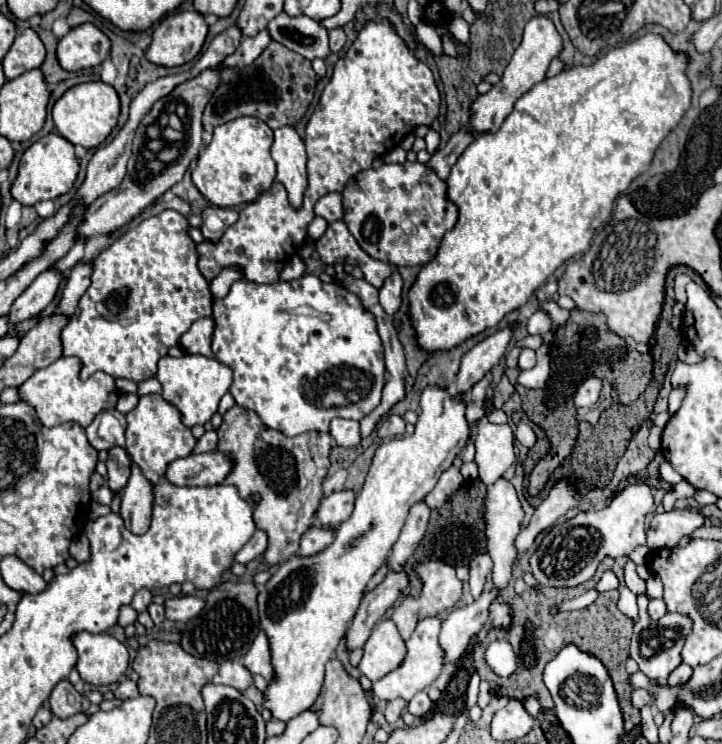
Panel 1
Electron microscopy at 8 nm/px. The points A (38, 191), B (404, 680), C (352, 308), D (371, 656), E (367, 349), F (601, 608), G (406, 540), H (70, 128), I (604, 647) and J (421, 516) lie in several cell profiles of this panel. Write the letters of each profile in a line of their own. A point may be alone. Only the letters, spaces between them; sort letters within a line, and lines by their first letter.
A
B
C E
D
F I
G J
H

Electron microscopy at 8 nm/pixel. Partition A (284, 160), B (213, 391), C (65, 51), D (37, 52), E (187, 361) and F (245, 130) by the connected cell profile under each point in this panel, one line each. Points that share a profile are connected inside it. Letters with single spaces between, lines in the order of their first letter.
A
B E
C
D
F

